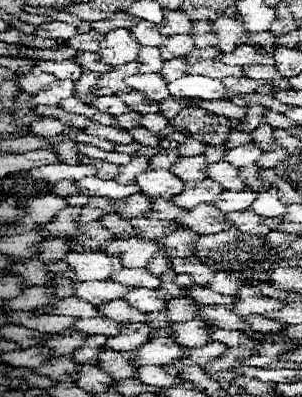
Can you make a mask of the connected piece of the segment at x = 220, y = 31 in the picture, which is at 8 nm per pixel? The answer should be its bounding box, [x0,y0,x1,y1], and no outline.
[214,17,246,53]

